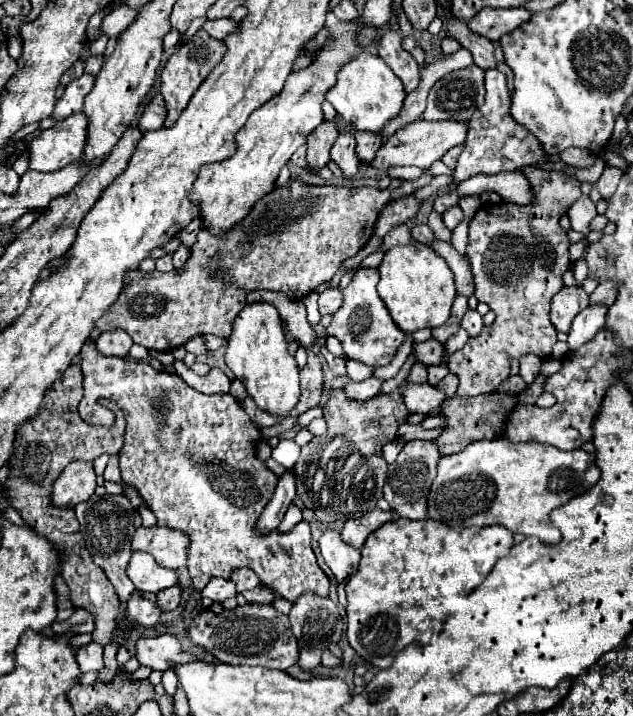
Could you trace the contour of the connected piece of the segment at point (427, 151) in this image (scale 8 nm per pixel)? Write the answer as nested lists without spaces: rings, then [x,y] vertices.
[[[418,119],[410,123],[410,127],[404,127],[402,131],[396,131],[386,139],[386,143],[378,149],[376,157],[368,163],[374,169],[390,169],[390,167],[411,166],[420,167],[420,169],[430,169],[434,161],[438,161],[450,147],[462,143],[466,139],[466,123],[460,121],[424,121]]]

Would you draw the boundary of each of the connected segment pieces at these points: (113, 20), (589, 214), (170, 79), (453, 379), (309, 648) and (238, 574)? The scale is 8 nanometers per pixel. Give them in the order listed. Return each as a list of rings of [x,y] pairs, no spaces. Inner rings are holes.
[[[124,3],[104,17],[100,25],[100,33],[108,37],[118,37],[122,31],[126,31],[134,23],[136,17],[138,17],[138,9],[132,9]]]
[[[582,195],[568,211],[570,223],[574,231],[582,231],[584,235],[588,235],[588,223],[596,217],[596,205],[590,201],[590,197]]]
[[[198,29],[196,35],[192,39],[188,39],[188,45],[192,47],[186,47],[186,41],[174,51],[174,55],[168,59],[166,67],[162,69],[162,75],[160,75],[160,91],[164,95],[164,101],[166,101],[166,107],[168,107],[168,117],[166,117],[166,127],[174,125],[176,119],[180,117],[182,109],[188,105],[190,97],[194,95],[194,91],[200,87],[200,83],[204,81],[204,77],[210,73],[210,69],[220,63],[224,51],[226,51],[226,45],[224,41],[218,41],[218,39],[212,39],[210,35],[206,35],[206,31]]]
[[[450,373],[450,375],[448,375],[448,377],[444,377],[444,379],[442,379],[442,383],[438,383],[436,387],[438,387],[438,389],[440,389],[442,393],[446,393],[448,397],[452,397],[452,395],[456,395],[456,387],[458,387],[458,377]]]
[[[302,595],[300,599],[294,601],[290,613],[290,625],[292,625],[292,633],[298,641],[298,649],[300,649],[300,657],[298,657],[298,667],[304,671],[314,671],[320,665],[320,657],[324,653],[324,649],[330,647],[332,643],[338,643],[342,637],[342,617],[338,615],[336,605],[330,599],[322,599],[318,595]]]
[[[246,567],[234,569],[234,571],[230,573],[230,581],[236,585],[238,593],[242,593],[242,591],[246,591],[246,589],[254,589],[254,587],[260,585],[260,581],[258,581],[258,577],[254,575],[254,571],[250,571],[250,569],[246,569]]]

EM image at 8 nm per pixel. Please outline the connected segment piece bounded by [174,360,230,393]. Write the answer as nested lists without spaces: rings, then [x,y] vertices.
[[[175,360],[174,371],[196,391],[200,393],[228,393],[230,389],[230,379],[220,371],[220,369],[210,369],[208,375],[200,377],[196,373],[192,373],[184,363]]]

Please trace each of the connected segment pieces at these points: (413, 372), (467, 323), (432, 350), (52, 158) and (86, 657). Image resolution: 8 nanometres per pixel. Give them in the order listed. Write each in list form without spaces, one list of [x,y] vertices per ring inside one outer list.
[[[414,363],[414,367],[410,369],[408,375],[410,383],[426,383],[426,367],[422,363]]]
[[[468,309],[466,315],[462,317],[462,327],[470,333],[470,337],[476,337],[482,331],[482,327],[484,327],[482,315],[476,309]]]
[[[428,339],[424,343],[416,343],[414,345],[414,351],[416,351],[416,359],[426,363],[426,365],[440,365],[442,359],[444,359],[444,345],[436,339]]]
[[[76,113],[34,137],[28,145],[30,169],[58,171],[66,167],[66,163],[76,163],[86,143],[86,123],[84,113]]]
[[[90,643],[86,647],[80,647],[76,651],[76,661],[80,665],[80,669],[86,673],[86,671],[100,671],[104,667],[104,661],[102,661],[102,645],[98,643]]]

